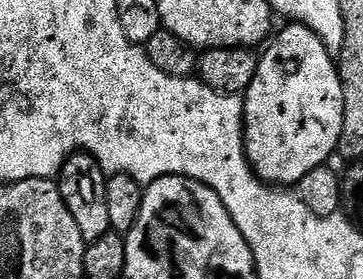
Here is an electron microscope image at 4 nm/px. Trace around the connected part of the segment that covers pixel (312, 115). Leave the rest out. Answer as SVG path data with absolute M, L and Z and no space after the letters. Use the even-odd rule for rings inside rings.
M296 23L286 26L286 29L278 28L272 40L264 46L265 54L260 54L255 75L243 94L245 156L249 158L249 168L273 187L296 186L303 179L303 175L307 175L307 171L315 171L330 160L328 157L332 153L338 152L345 114L338 62L327 51L319 35L315 35L315 31Z

